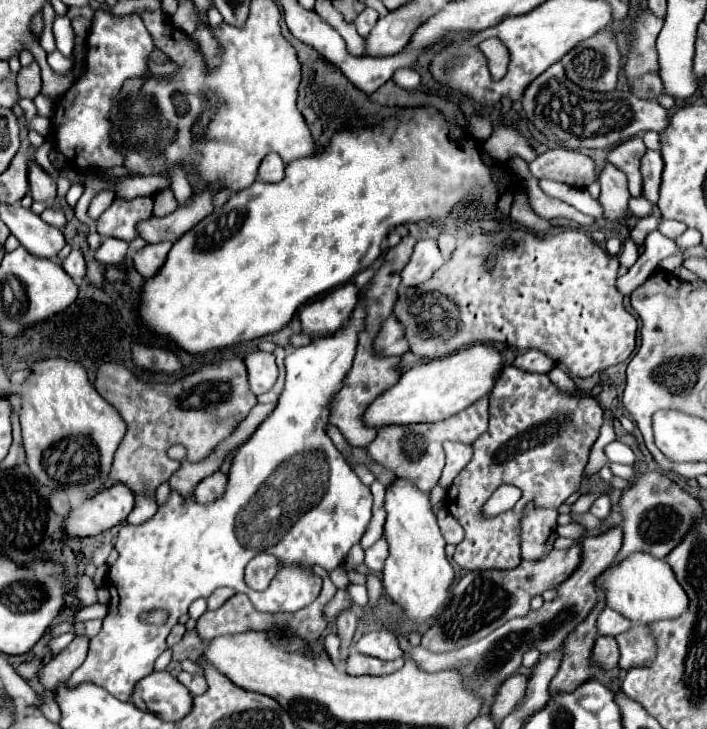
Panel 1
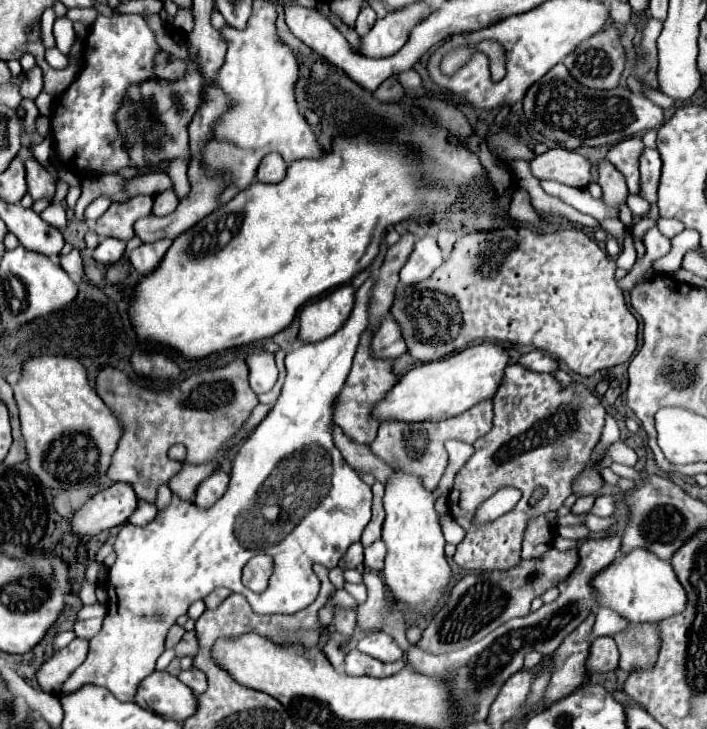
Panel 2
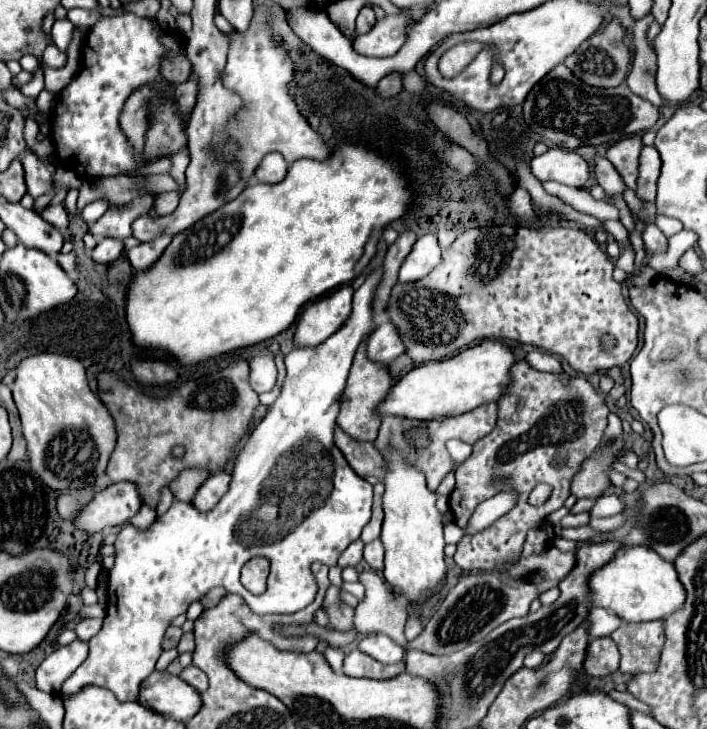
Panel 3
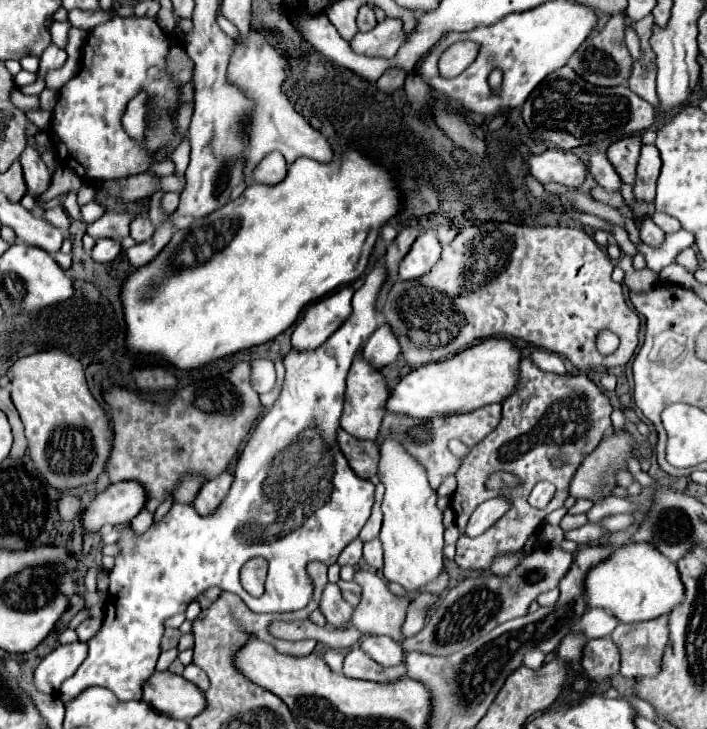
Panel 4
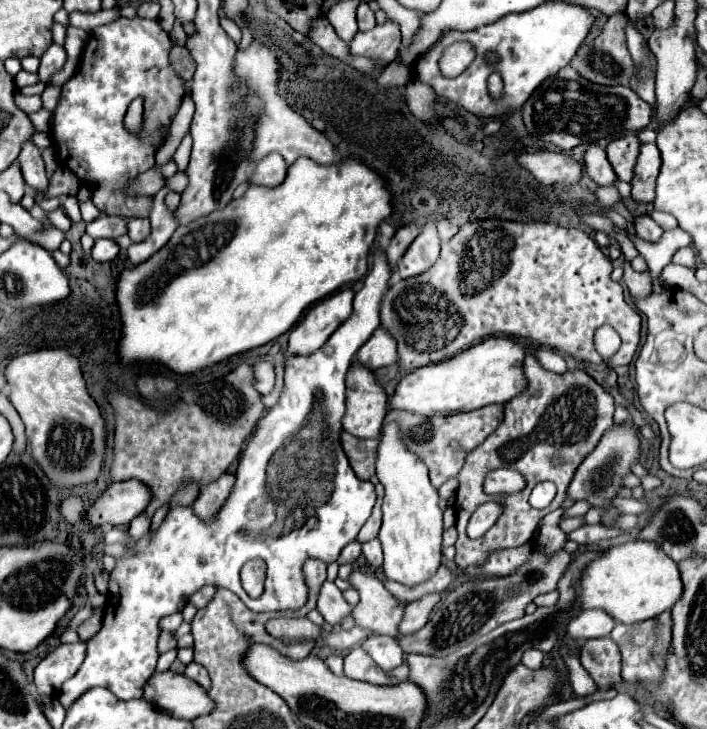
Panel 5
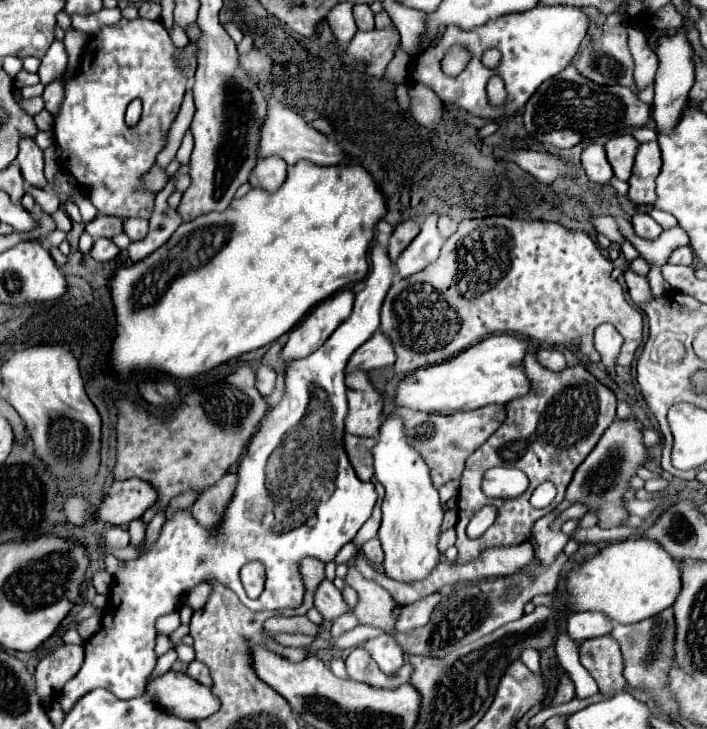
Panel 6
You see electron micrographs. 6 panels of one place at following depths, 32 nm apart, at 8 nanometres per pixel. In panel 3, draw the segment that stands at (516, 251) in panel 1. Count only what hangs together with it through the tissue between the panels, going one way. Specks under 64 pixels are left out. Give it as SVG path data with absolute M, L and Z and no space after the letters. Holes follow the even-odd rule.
M526 226L476 228L476 230L468 230L462 236L458 236L456 242L446 250L442 262L426 278L412 282L412 284L396 284L392 290L392 300L388 304L388 316L396 324L400 336L404 340L406 354L414 360L414 364L424 364L424 362L448 358L448 356L452 356L452 354L456 354L472 344L478 344L482 340L516 340L522 344L532 344L532 346L544 348L544 350L560 356L562 360L566 360L572 370L588 376L588 374L594 374L598 370L622 366L624 362L628 362L632 358L636 344L638 344L638 318L628 310L628 306L624 302L622 285L612 278L612 272L615 268L612 258L598 246L598 242L594 238L590 238L584 230L578 230L578 228L526 228ZM604 336L612 336L616 342L608 350L602 346Z

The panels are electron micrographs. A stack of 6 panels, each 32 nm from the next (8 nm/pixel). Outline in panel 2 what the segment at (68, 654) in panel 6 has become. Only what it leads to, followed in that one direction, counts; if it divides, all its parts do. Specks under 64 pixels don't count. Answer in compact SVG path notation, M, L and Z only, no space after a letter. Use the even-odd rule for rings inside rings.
M76 638L66 648L52 654L48 662L42 664L36 678L44 692L58 694L62 690L62 684L68 680L68 676L78 668L88 654L88 640Z

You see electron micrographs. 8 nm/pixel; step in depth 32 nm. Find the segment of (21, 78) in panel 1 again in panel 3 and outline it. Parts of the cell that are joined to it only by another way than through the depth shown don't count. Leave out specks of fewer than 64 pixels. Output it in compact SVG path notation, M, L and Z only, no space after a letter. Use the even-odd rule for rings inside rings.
M36 68L36 70L32 72L32 80L26 82L26 84L22 84L22 86L20 86L20 92L22 92L24 96L28 96L28 98L36 98L36 96L42 92L42 88L44 88L42 68Z

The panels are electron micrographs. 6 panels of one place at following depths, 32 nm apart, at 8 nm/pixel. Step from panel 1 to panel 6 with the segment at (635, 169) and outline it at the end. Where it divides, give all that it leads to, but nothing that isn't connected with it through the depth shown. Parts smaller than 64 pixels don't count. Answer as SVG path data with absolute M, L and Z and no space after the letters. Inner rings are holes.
M632 134L616 136L616 138L606 142L608 162L610 162L610 166L614 170L614 176L618 180L626 182L632 176L632 166L634 166L636 152L638 152L638 140Z

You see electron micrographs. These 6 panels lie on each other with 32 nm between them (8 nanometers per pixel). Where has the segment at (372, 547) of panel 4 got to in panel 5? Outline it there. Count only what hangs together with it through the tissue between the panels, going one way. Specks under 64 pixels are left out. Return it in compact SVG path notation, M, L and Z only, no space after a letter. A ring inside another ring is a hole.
M378 538L366 542L366 544L362 546L362 554L364 554L366 562L368 562L372 568L380 568L380 566L382 566L382 546L380 546L380 540L378 540Z

